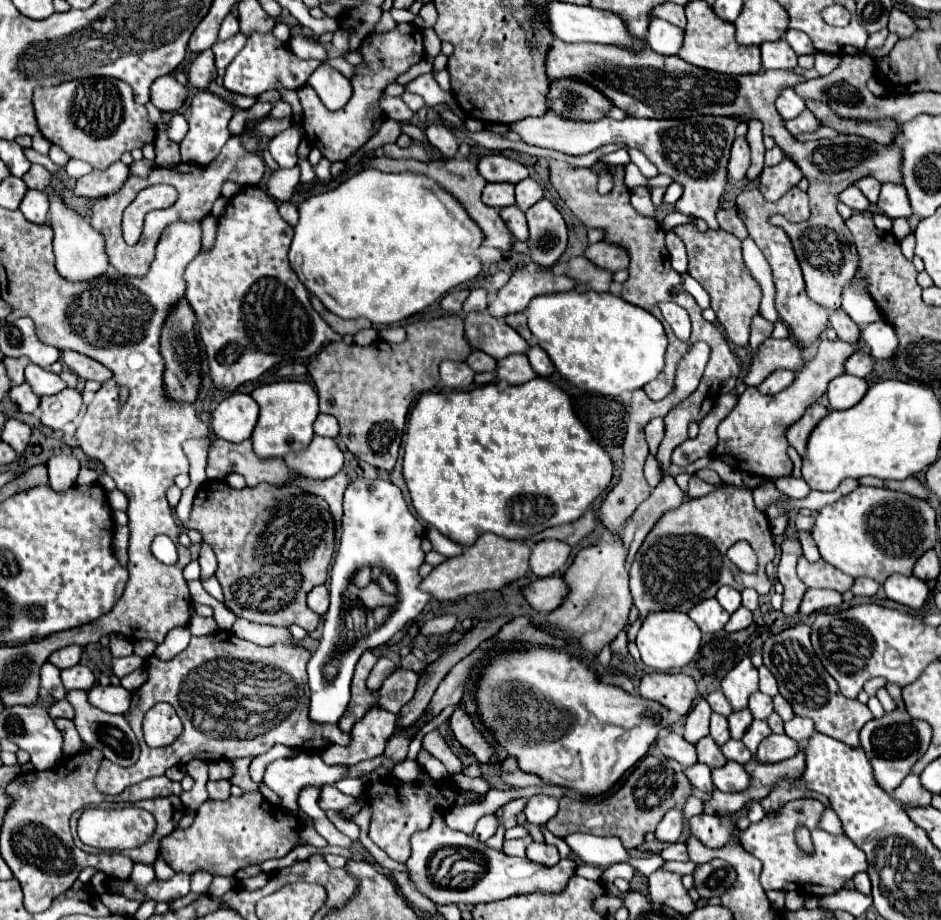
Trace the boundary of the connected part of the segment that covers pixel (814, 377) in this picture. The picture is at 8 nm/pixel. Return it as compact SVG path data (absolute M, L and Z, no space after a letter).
M823 338L817 350L817 356L805 362L805 366L797 372L795 380L783 392L775 396L767 396L767 394L761 394L757 388L747 388L739 396L737 406L731 410L731 414L719 424L719 444L713 450L713 456L729 464L733 470L751 472L757 476L771 478L771 476L791 474L793 462L787 456L787 448L789 448L789 442L785 438L787 428L803 416L805 408L815 404L827 392L827 384L835 376L845 372L843 362L855 352L869 354L871 350L861 338L859 338L859 348L851 348L851 344L839 338L835 340Z

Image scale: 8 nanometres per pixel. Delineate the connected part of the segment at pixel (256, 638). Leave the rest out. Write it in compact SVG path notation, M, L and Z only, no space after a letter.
M237 618L233 628L231 628L239 638L245 638L249 642L255 642L259 646L271 646L275 642L285 642L285 644L295 644L291 640L291 634L287 628L277 628L277 626L263 626L263 624L253 624L249 620Z

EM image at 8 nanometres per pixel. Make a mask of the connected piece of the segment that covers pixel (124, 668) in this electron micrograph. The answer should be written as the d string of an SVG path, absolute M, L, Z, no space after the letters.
M135 654L127 656L127 658L113 658L111 660L111 670L117 678L123 678L123 676L131 674L133 670L137 670L141 664L143 664L143 658L135 656Z

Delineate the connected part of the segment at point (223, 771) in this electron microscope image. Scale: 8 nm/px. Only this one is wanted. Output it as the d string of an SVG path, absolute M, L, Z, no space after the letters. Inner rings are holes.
M215 760L209 762L209 778L211 780L229 780L235 774L229 760Z

